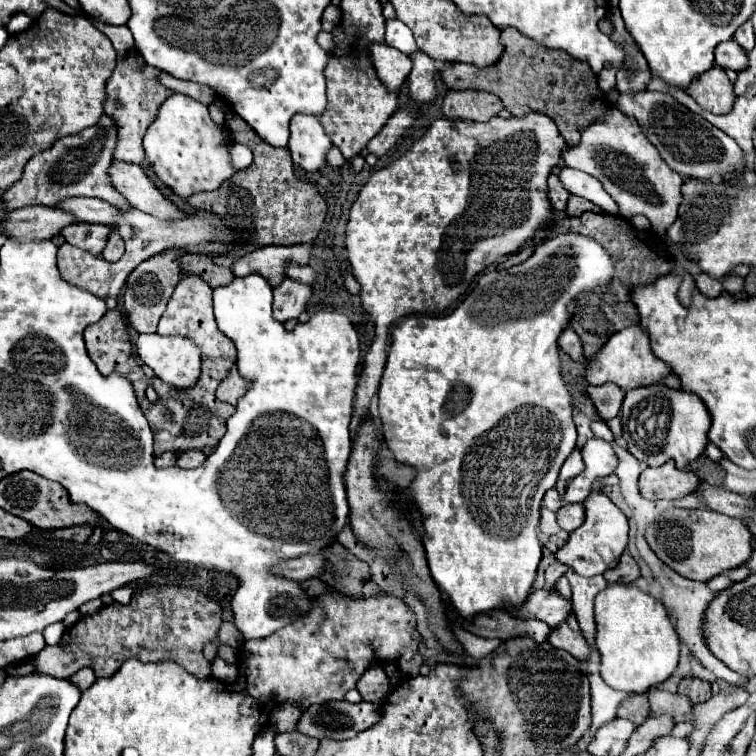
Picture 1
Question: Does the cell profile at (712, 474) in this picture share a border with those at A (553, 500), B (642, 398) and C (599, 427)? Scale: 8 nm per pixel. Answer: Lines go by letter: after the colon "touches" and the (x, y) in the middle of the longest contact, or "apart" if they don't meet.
A: apart
B: touches (695, 459)
C: apart

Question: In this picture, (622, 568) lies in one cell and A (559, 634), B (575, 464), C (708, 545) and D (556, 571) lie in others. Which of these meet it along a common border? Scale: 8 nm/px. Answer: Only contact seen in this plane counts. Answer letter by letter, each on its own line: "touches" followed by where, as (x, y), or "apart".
A: apart
B: apart
C: apart
D: apart

